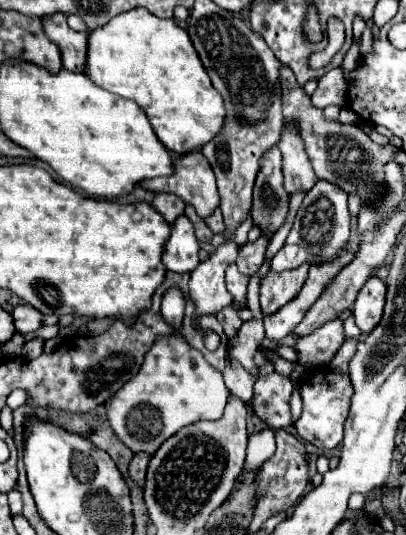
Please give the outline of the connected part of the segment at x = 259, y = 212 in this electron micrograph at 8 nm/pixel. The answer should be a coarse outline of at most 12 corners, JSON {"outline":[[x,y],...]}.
{"outline":[[282,154],[260,158],[252,218],[276,232],[288,212],[282,188]]}

